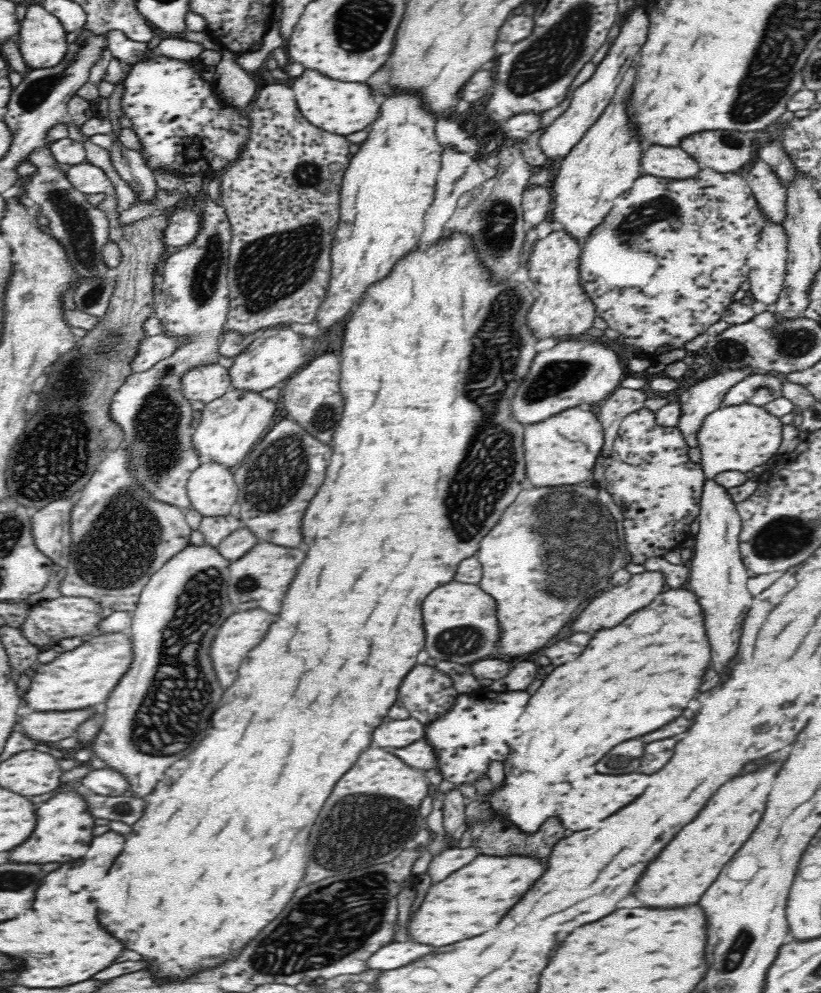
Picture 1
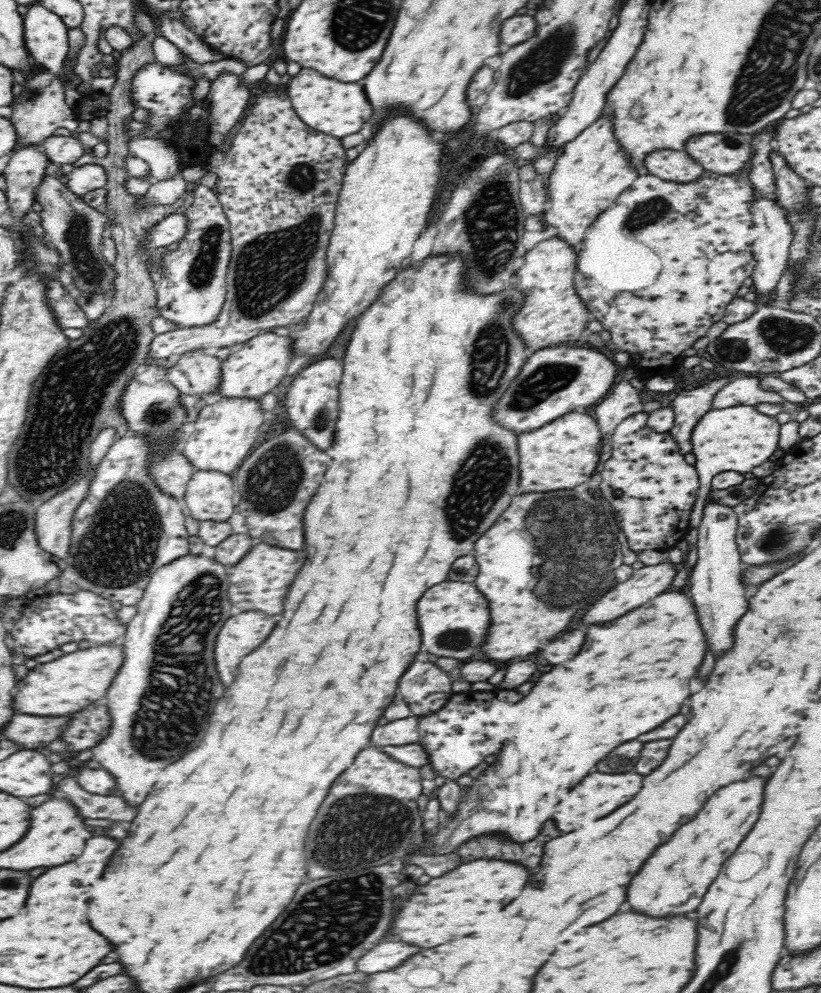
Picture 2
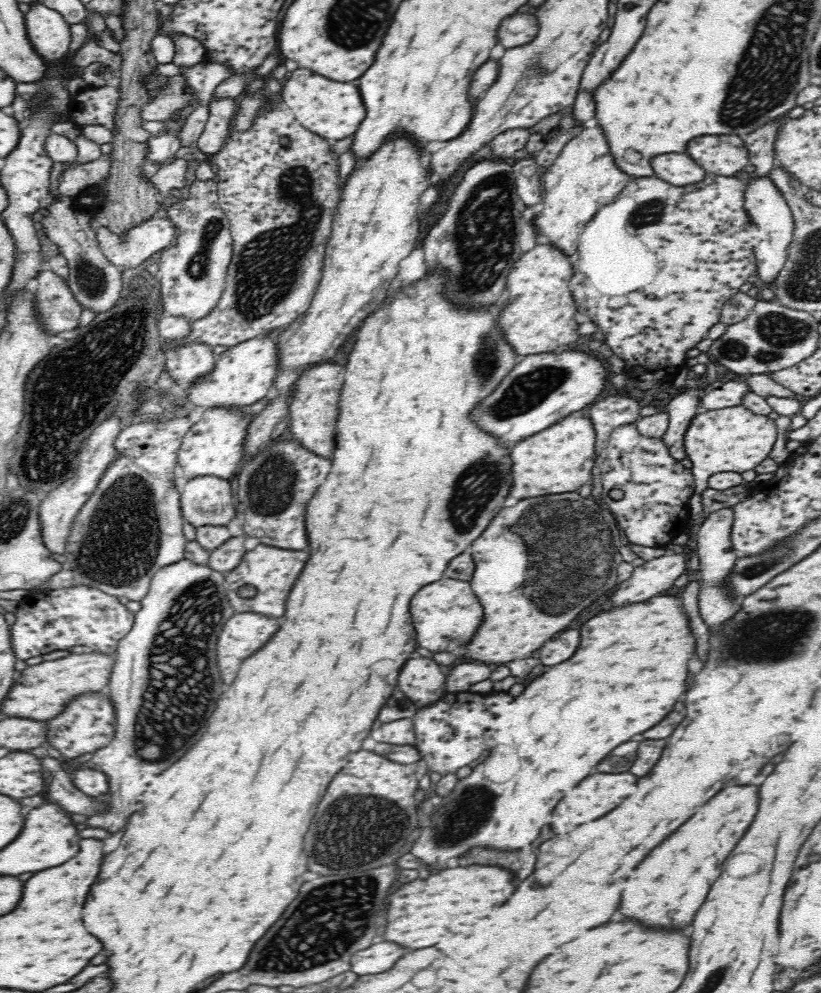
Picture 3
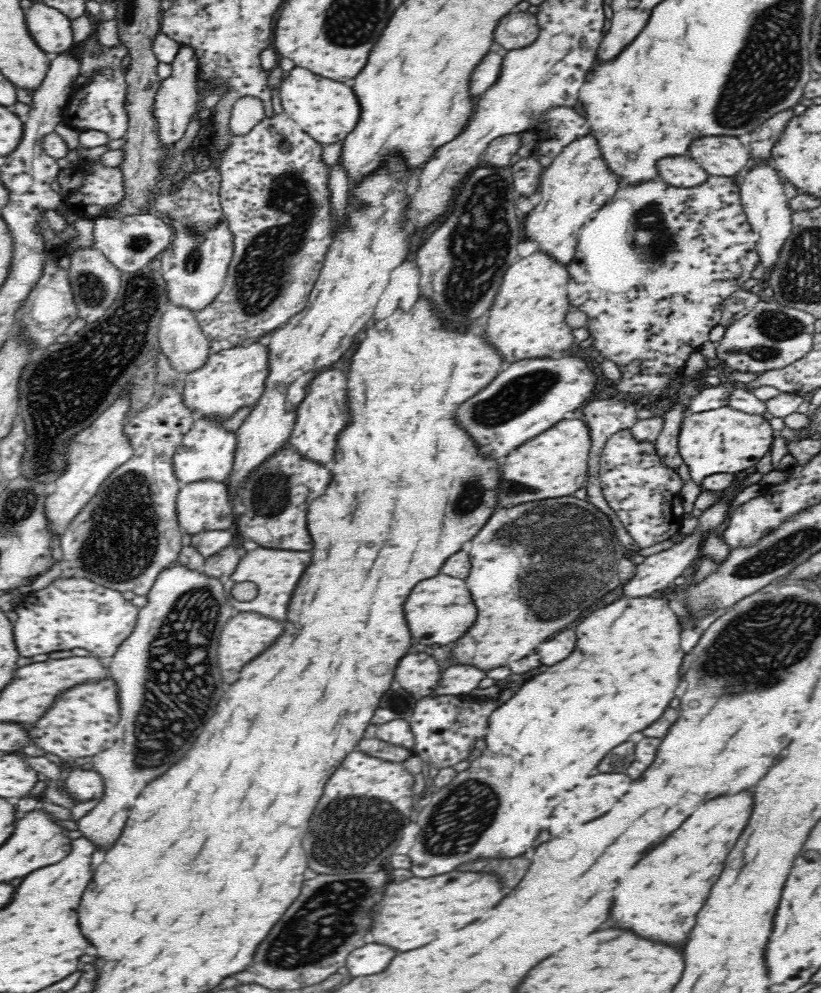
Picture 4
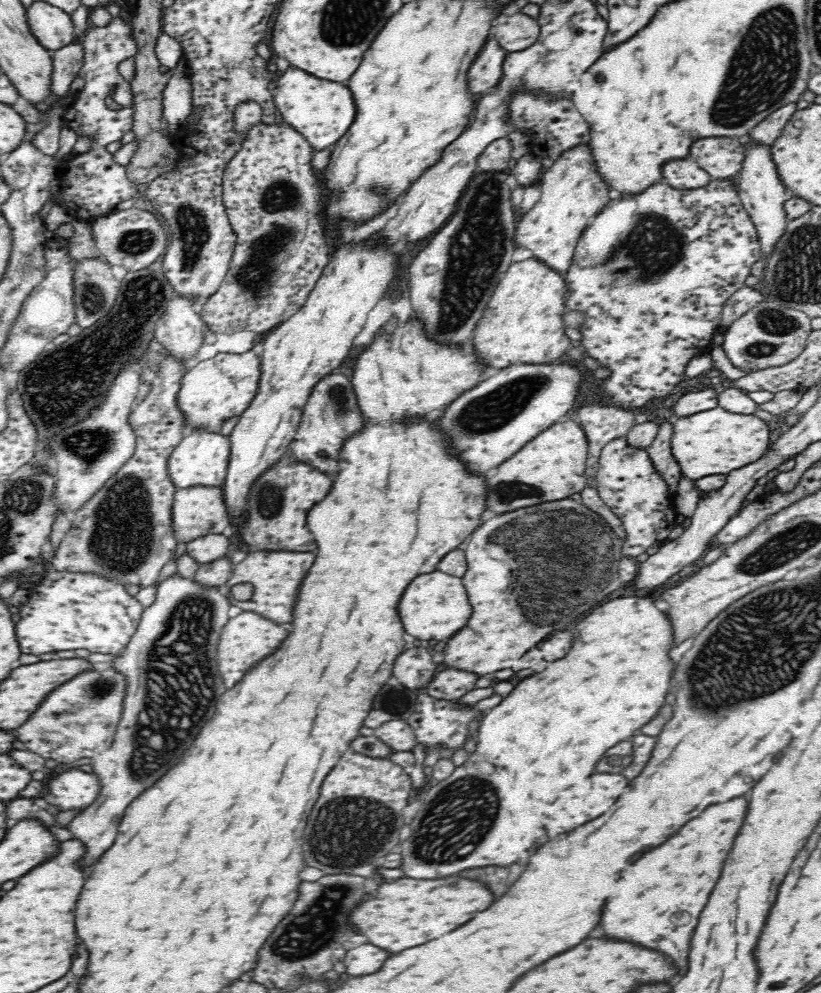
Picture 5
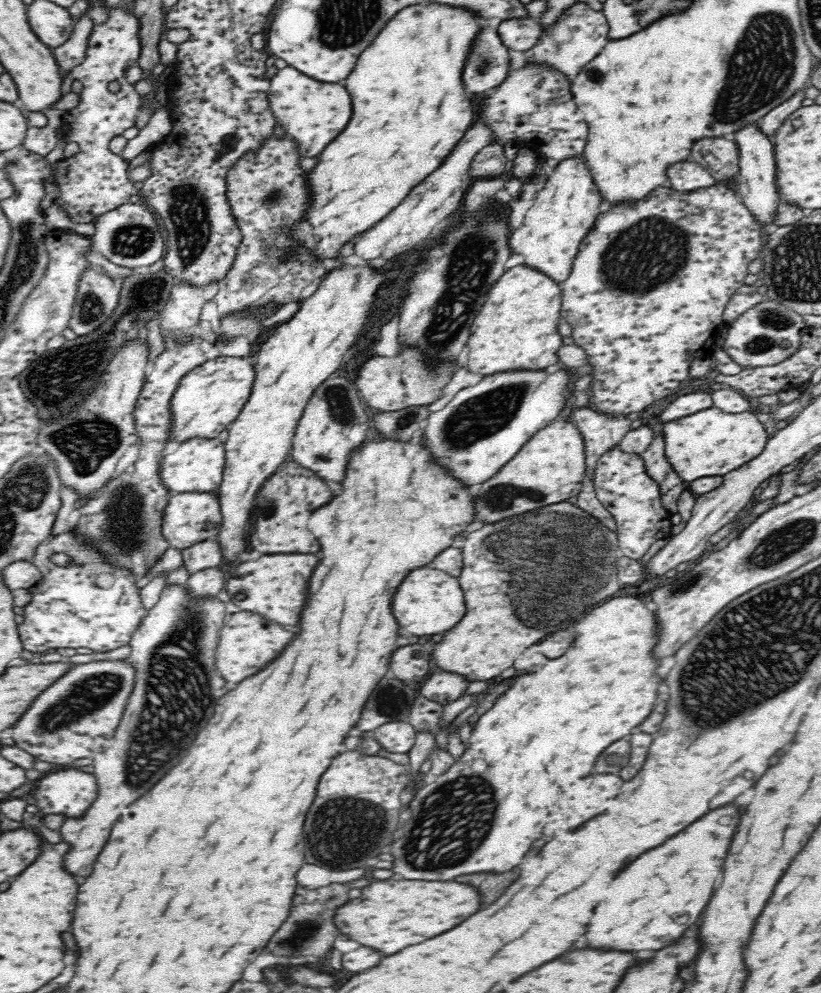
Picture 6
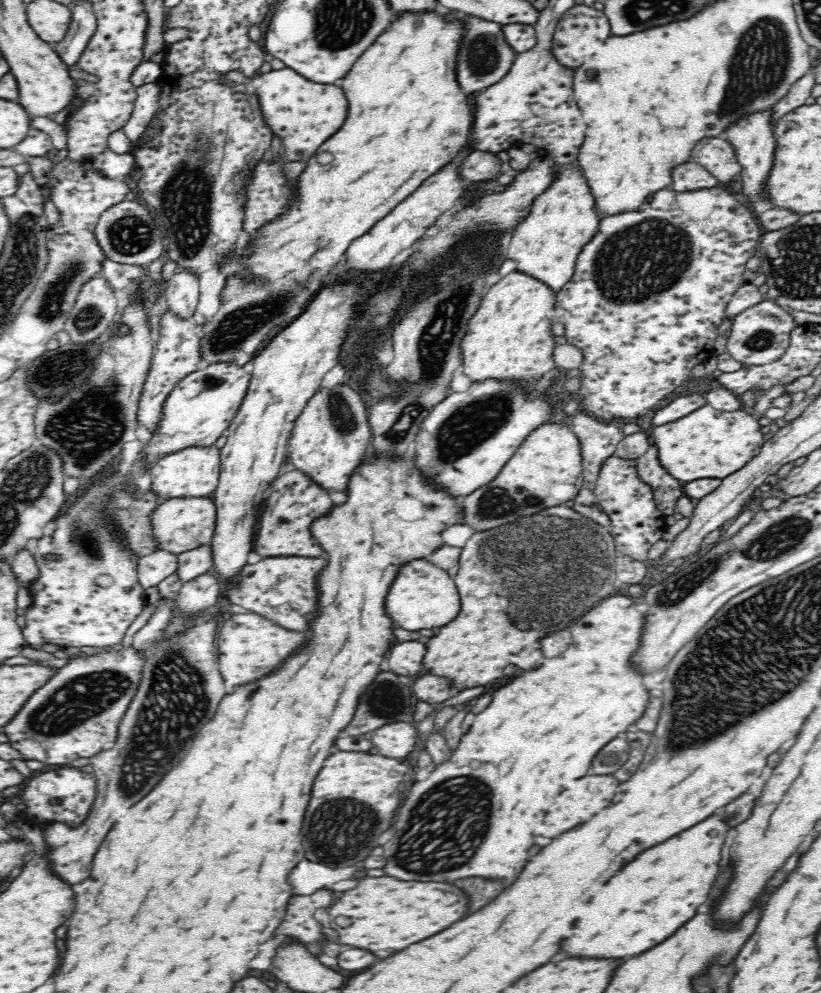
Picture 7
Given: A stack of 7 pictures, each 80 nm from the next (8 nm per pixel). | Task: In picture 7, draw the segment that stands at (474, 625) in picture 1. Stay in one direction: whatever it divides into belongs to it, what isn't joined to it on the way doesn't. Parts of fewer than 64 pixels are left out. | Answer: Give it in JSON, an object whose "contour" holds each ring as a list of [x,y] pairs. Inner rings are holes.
{"contour":[[[427,558],[414,560],[406,564],[398,578],[394,580],[388,598],[386,598],[386,612],[392,616],[392,620],[402,626],[404,630],[410,632],[420,632],[420,630],[430,630],[430,634],[436,628],[446,626],[454,616],[460,612],[461,600],[458,587],[453,577],[445,570],[432,564]]]}

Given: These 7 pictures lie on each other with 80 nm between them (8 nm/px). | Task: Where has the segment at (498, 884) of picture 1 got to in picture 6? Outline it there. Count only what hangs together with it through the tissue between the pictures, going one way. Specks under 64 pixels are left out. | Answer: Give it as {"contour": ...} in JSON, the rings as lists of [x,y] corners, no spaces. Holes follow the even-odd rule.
{"contour":[[[378,880],[372,882],[368,888],[362,890],[360,898],[350,900],[350,904],[346,904],[344,908],[338,910],[338,928],[342,928],[342,932],[346,936],[350,936],[352,940],[370,946],[386,956],[396,954],[400,950],[404,950],[406,946],[412,944],[420,944],[426,938],[434,938],[454,926],[458,926],[460,922],[464,922],[466,918],[470,918],[472,914],[476,914],[480,910],[480,900],[478,900],[478,892],[466,884],[460,882],[418,882],[418,880]]]}

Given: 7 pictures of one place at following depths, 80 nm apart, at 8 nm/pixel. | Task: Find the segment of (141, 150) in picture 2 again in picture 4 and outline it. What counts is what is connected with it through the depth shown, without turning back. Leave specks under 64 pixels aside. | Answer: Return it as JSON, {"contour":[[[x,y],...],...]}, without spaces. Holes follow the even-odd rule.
{"contour":[[[179,43],[179,50],[171,62],[171,68],[171,75],[160,83],[160,88],[154,96],[154,104],[152,104],[152,116],[158,123],[160,149],[164,151],[173,147],[184,136],[186,127],[196,113],[198,103],[196,72],[199,70],[199,64],[194,47]]]}

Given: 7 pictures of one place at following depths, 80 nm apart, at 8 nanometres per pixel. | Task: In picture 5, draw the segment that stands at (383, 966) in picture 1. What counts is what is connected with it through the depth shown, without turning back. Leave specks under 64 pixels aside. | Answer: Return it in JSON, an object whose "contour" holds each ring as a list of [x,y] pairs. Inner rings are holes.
{"contour":[[[362,944],[354,950],[348,950],[344,964],[350,976],[364,976],[364,974],[378,972],[386,958],[388,958],[386,950],[372,944]]]}

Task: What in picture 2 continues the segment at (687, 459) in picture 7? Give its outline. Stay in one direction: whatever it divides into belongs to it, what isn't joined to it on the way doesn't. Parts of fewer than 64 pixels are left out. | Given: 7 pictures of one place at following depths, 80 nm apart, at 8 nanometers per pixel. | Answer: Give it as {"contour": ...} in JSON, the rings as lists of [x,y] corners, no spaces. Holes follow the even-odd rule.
{"contour":[[[735,405],[713,409],[702,416],[692,431],[691,441],[696,455],[696,470],[699,474],[699,493],[693,511],[689,514],[689,528],[698,529],[706,496],[710,492],[712,479],[721,472],[740,472],[743,475],[768,461],[779,449],[781,425],[775,417],[760,413],[754,406]]]}

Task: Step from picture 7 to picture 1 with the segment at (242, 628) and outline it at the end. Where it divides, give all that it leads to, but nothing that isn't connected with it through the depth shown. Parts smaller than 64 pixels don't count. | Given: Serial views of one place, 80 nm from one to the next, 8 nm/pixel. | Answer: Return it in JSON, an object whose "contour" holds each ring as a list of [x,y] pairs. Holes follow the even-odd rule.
{"contour":[[[248,610],[248,612],[238,612],[238,614],[232,614],[218,630],[218,634],[214,636],[214,642],[212,642],[212,650],[210,650],[210,658],[212,658],[212,664],[214,664],[214,670],[216,670],[216,676],[220,680],[220,684],[224,688],[230,688],[238,676],[238,668],[240,668],[240,662],[246,658],[246,654],[252,650],[252,646],[260,644],[262,638],[266,636],[270,624],[278,620],[278,616],[274,614],[268,614],[268,612],[262,612],[262,610]]]}

